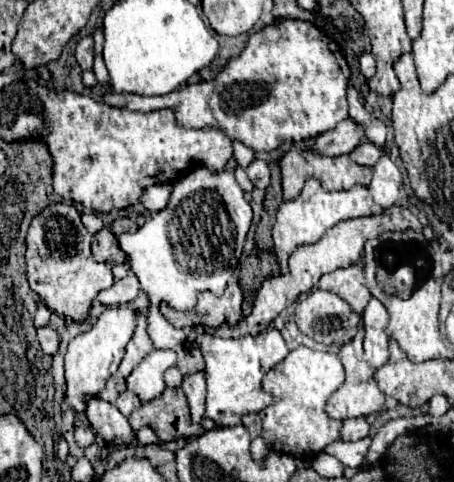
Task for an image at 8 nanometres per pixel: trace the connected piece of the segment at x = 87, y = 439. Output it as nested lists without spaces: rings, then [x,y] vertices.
[[[82,426],[76,428],[74,434],[76,434],[76,444],[78,444],[80,448],[88,448],[88,446],[94,444],[94,440],[96,440],[94,434],[92,434],[88,428],[82,428]]]

